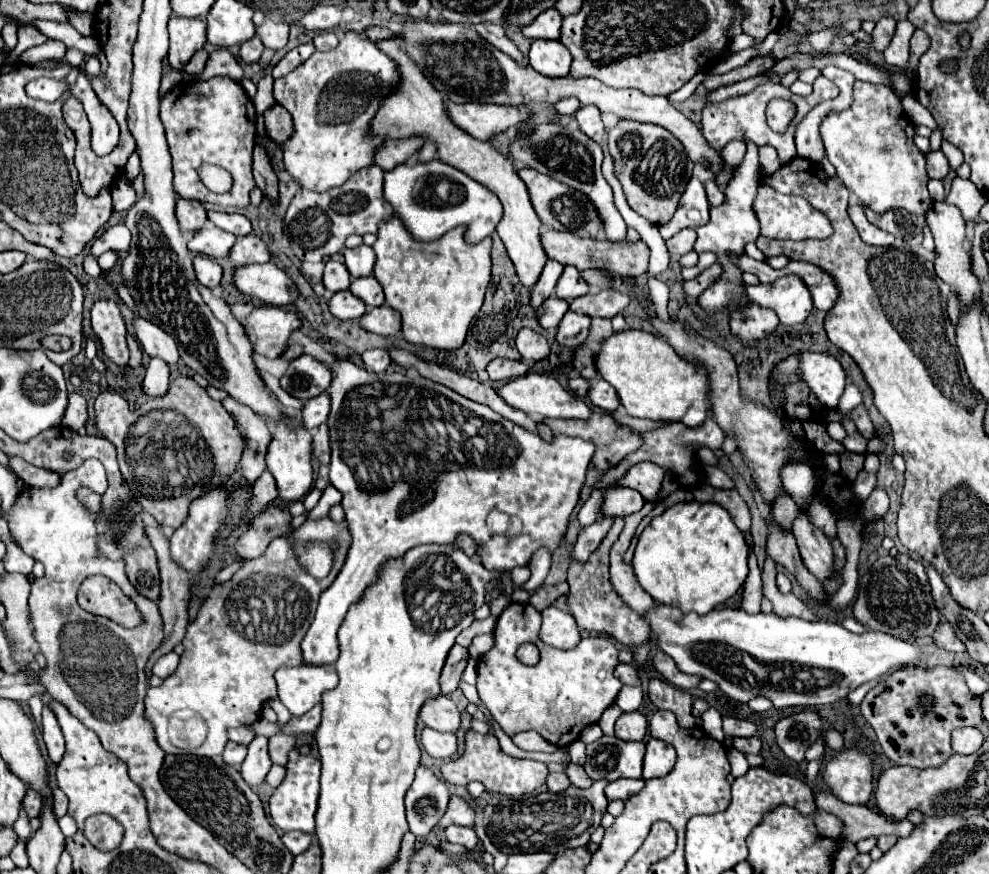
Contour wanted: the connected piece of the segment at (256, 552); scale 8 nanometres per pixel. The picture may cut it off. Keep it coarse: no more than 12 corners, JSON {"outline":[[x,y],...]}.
{"outline":[[268,508],[238,538],[236,552],[258,558],[270,540],[290,534],[288,510]]}

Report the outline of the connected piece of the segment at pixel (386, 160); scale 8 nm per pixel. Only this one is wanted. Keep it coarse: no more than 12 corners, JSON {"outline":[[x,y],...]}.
{"outline":[[422,138],[386,140],[376,148],[374,162],[392,170],[406,162]]}

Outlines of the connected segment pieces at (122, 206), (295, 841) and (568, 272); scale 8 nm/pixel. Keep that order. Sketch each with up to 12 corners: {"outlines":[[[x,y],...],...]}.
{"outlines":[[[126,174],[112,186],[114,210],[128,210],[136,192]],[[284,832],[282,842],[294,856],[312,844],[312,834]],[[564,266],[556,284],[556,296],[574,300],[588,294],[584,282],[574,266]]]}

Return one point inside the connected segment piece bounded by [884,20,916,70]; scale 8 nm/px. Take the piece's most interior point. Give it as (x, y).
(896, 55)

